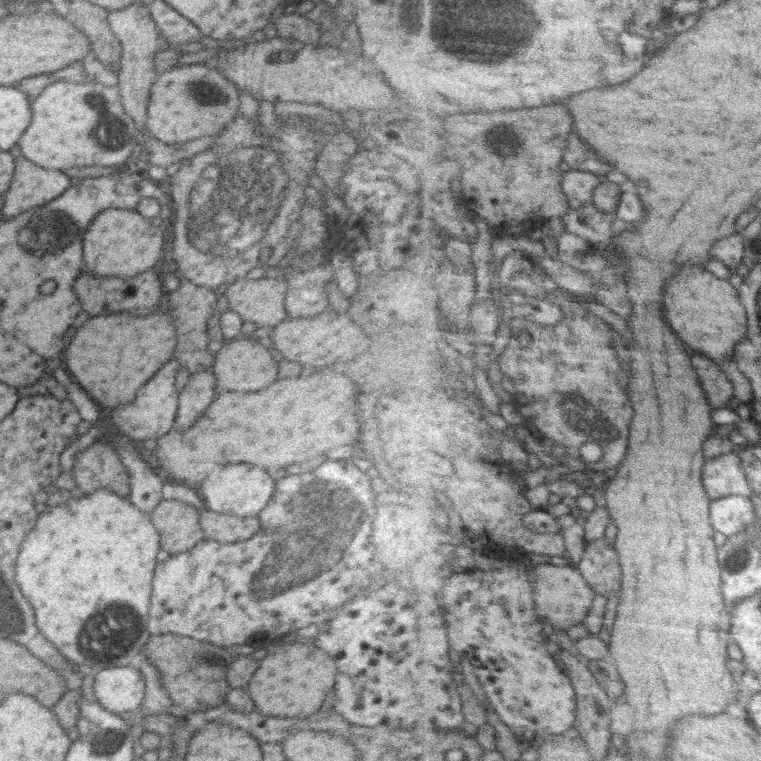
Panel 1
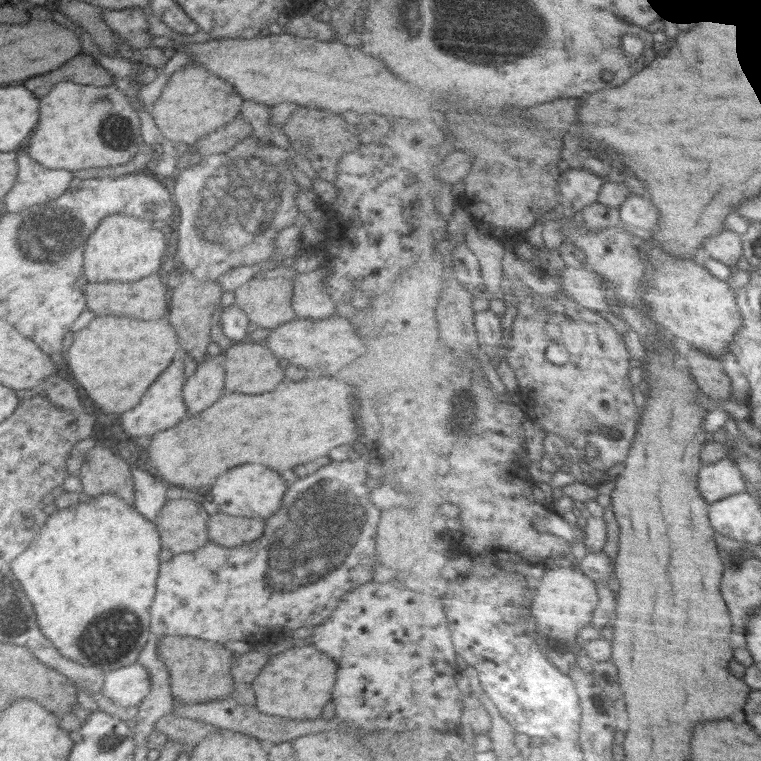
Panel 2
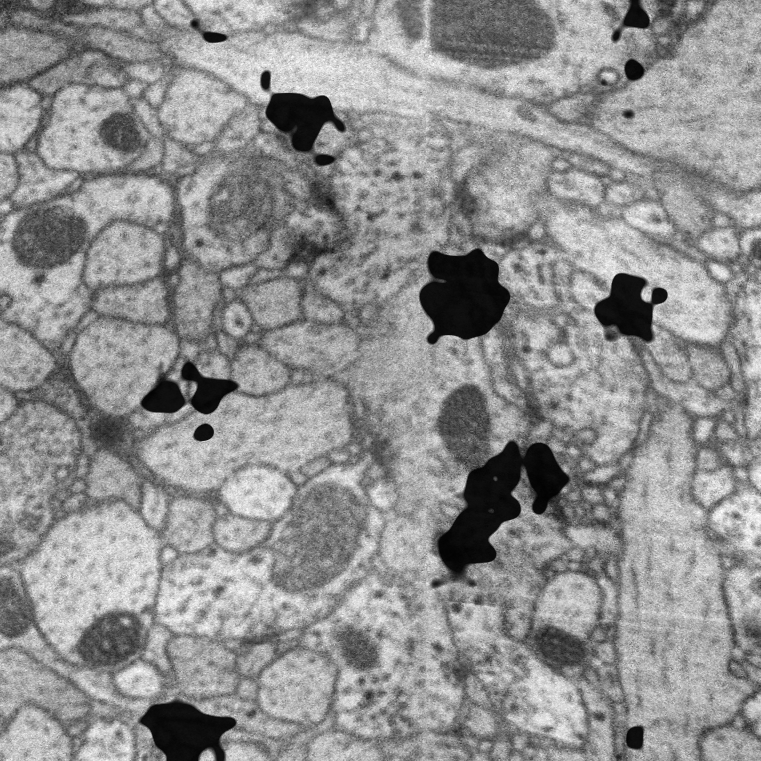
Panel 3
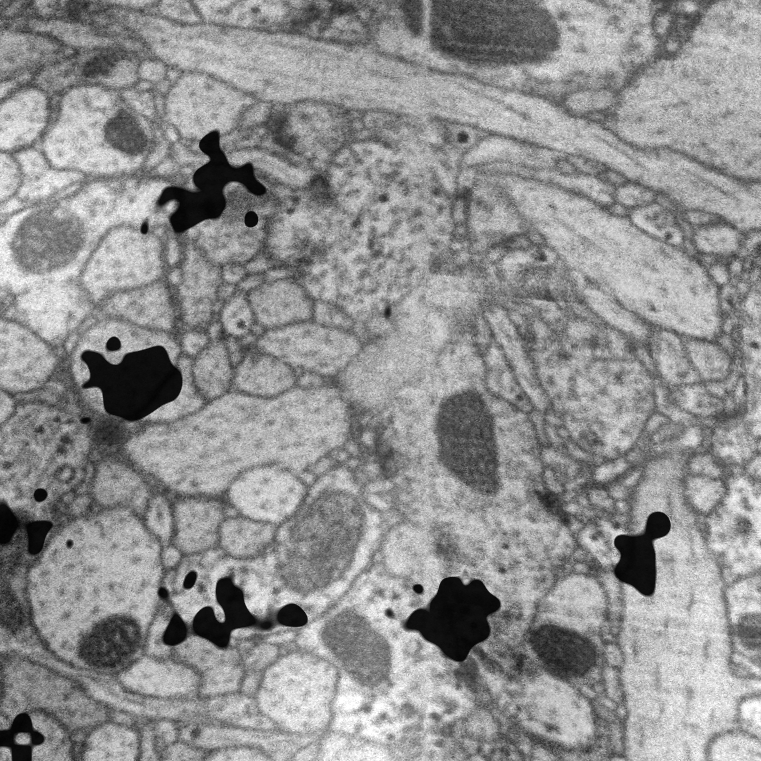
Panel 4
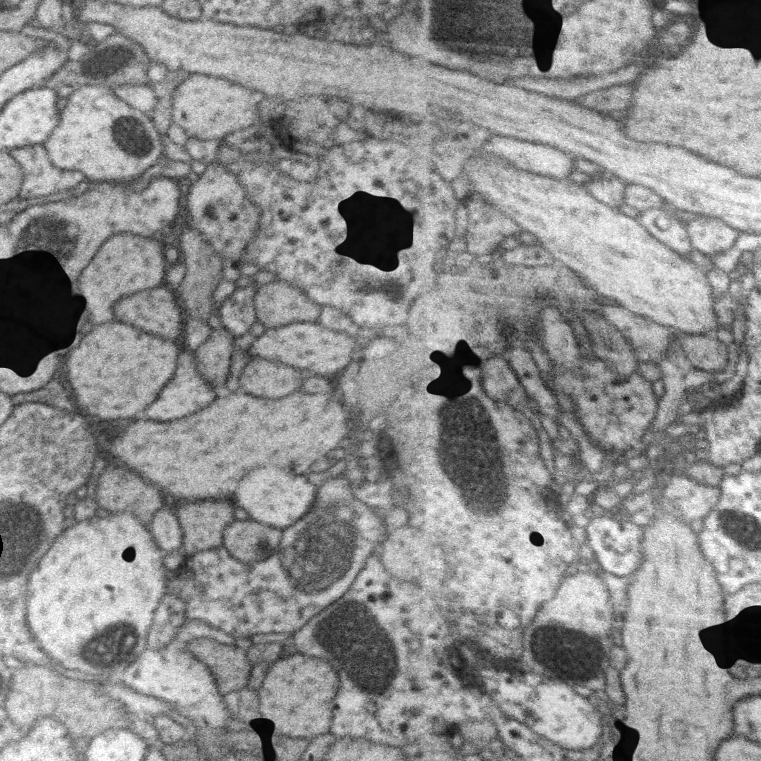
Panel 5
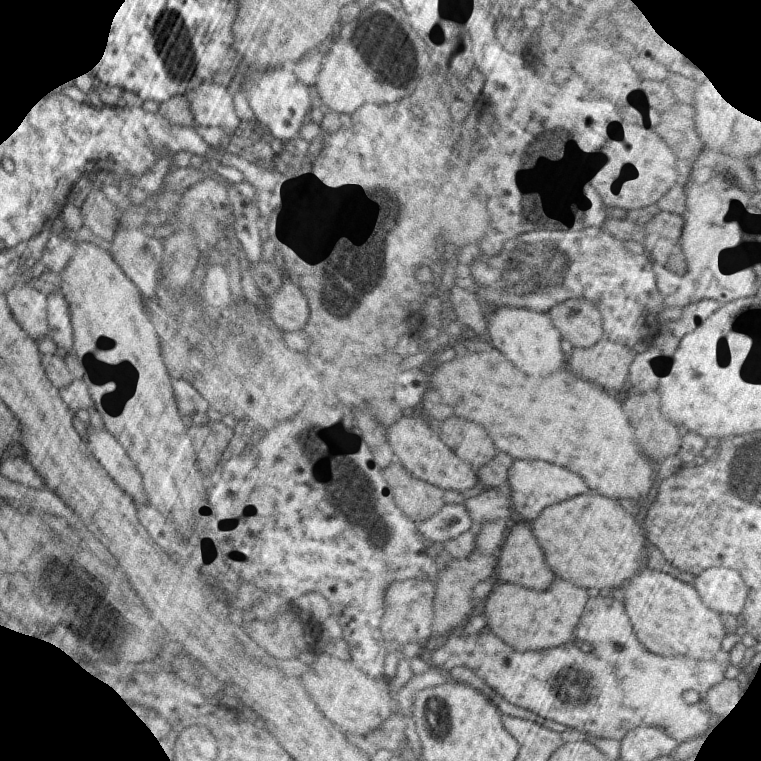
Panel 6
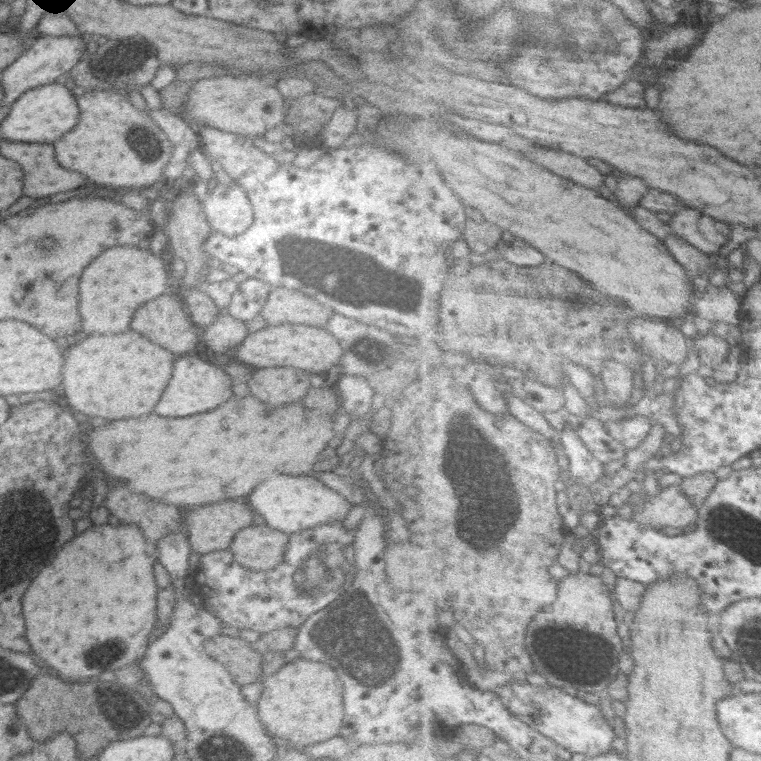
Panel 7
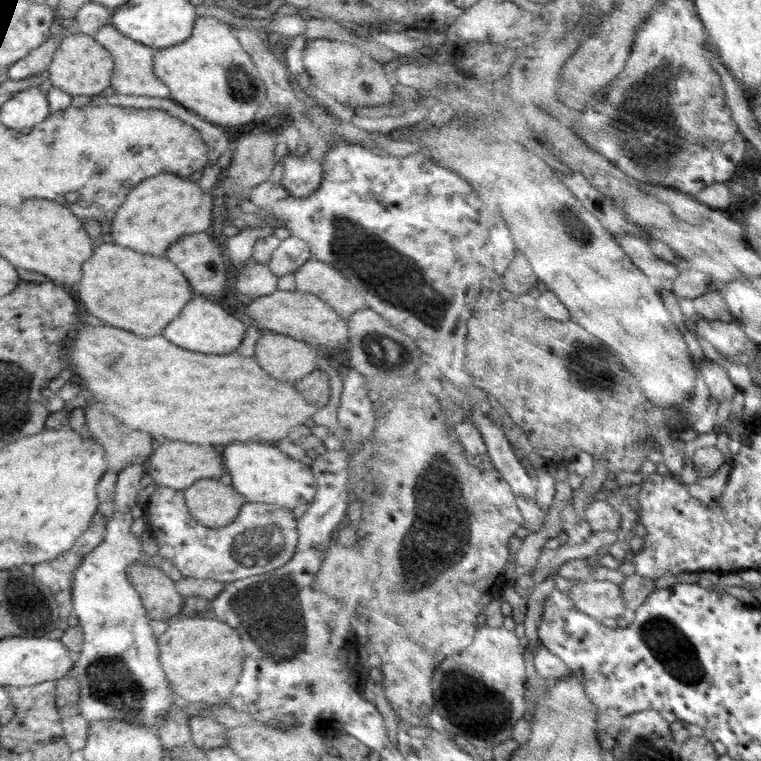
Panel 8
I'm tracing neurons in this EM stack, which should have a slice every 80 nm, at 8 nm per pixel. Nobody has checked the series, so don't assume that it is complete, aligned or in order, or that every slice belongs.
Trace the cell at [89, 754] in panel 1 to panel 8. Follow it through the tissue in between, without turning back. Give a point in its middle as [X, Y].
[19, 662]

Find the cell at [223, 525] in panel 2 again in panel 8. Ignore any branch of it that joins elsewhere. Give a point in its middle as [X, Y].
[210, 502]

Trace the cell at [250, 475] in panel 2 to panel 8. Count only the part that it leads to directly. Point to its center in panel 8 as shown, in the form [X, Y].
[261, 473]

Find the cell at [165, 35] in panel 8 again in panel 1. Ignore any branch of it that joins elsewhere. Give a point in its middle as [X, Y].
[3, 114]

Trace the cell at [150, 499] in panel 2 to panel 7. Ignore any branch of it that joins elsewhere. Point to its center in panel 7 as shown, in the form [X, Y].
[225, 739]

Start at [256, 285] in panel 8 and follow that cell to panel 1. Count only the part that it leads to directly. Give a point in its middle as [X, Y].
[200, 392]

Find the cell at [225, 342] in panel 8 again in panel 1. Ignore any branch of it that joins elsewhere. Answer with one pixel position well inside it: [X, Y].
[153, 413]

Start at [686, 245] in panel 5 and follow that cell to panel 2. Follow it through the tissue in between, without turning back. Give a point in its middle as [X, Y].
[639, 213]

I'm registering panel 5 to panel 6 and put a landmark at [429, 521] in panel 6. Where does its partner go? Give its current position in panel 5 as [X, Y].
[259, 295]

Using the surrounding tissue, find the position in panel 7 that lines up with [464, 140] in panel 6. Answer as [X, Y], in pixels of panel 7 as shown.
[453, 624]

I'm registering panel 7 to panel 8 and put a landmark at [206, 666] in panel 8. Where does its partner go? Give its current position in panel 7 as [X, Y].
[312, 708]

